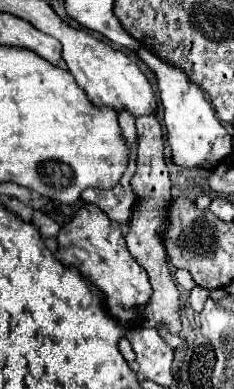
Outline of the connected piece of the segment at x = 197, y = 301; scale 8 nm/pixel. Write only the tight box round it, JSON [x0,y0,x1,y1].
[189,286,209,314]

